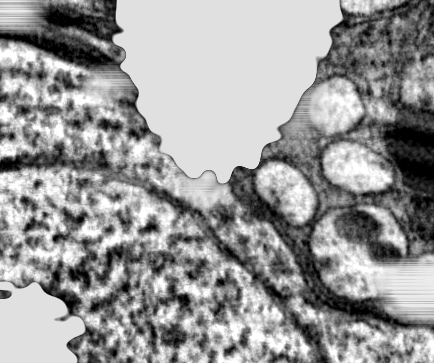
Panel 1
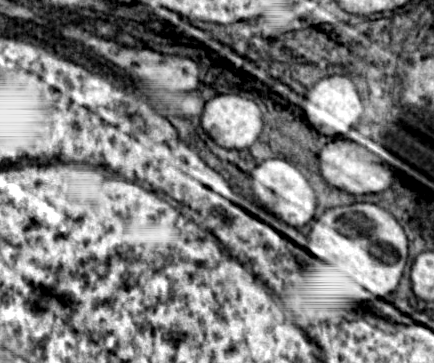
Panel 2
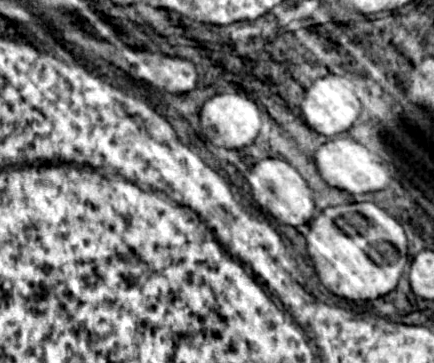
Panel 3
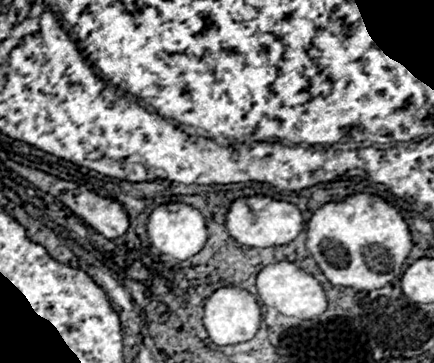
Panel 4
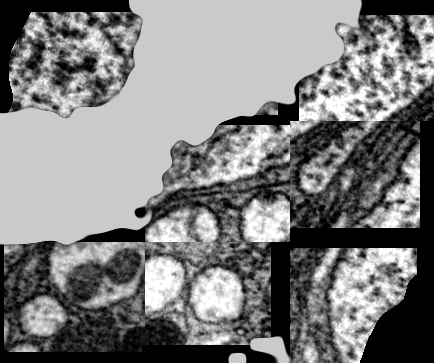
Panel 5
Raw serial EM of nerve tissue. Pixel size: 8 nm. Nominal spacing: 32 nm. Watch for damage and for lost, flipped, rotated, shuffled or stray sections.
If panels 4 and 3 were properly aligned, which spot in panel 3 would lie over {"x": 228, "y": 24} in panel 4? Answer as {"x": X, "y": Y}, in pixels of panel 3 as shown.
{"x": 106, "y": 294}

